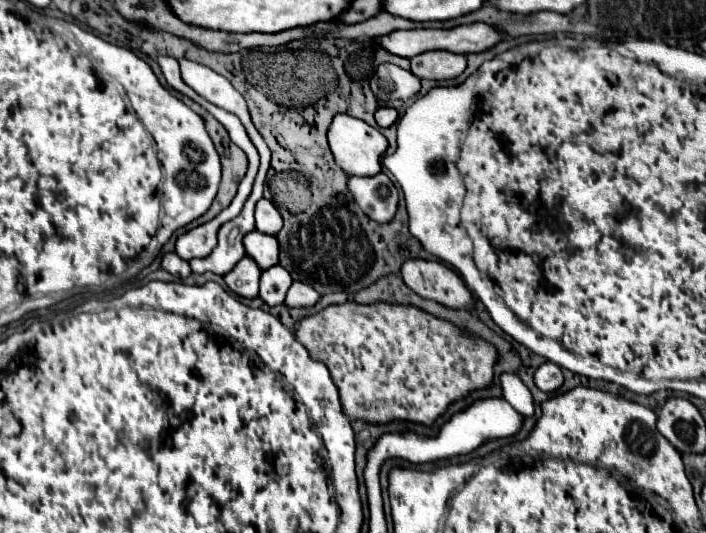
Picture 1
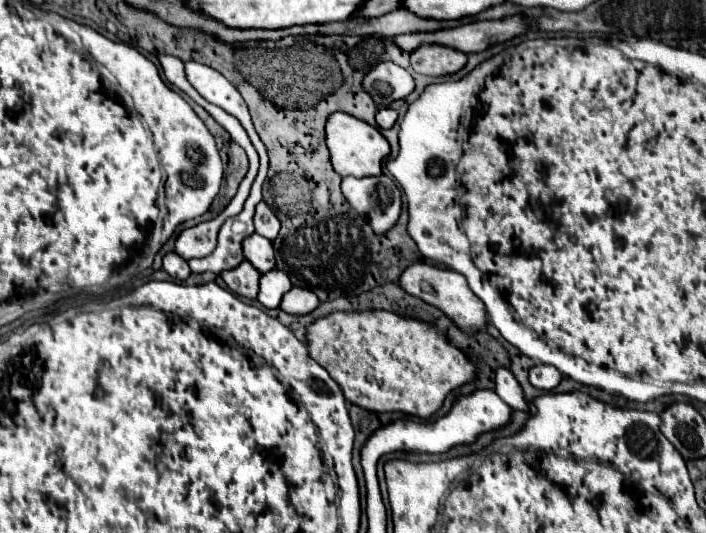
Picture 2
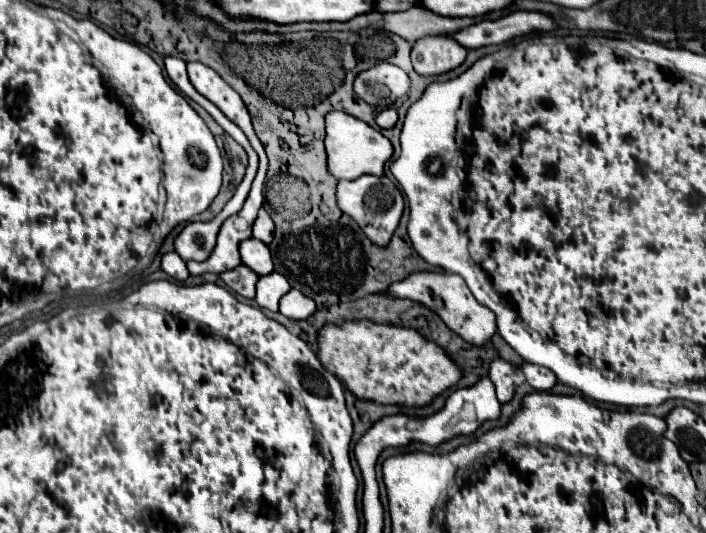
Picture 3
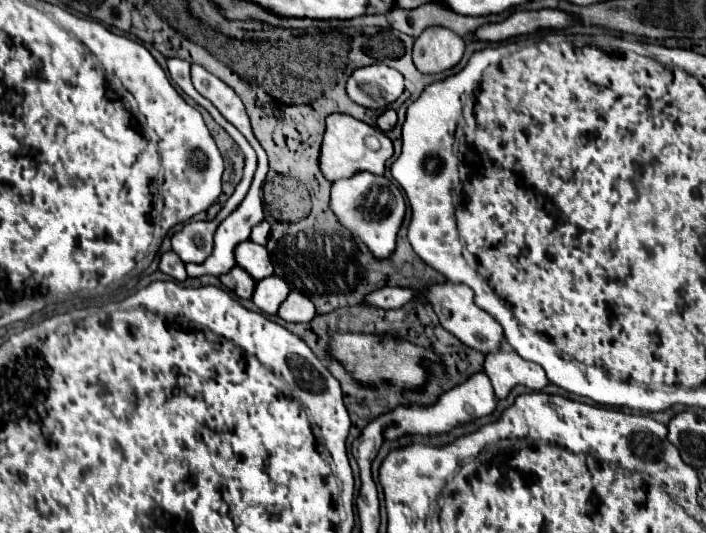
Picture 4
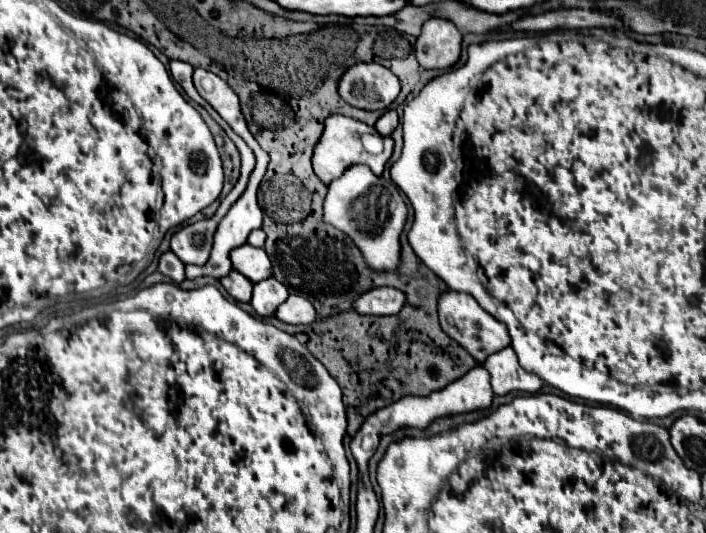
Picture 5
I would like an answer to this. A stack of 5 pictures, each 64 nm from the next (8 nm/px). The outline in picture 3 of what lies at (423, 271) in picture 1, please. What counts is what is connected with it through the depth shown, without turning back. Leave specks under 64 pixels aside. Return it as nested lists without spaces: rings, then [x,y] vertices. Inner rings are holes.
[[[412,272],[402,282],[390,286],[390,296],[402,296],[402,298],[422,302],[424,306],[434,310],[446,322],[446,326],[450,330],[454,330],[456,334],[460,334],[466,342],[470,342],[474,346],[486,344],[492,338],[492,334],[496,332],[494,314],[472,296],[464,278],[458,274],[452,274],[452,272]]]

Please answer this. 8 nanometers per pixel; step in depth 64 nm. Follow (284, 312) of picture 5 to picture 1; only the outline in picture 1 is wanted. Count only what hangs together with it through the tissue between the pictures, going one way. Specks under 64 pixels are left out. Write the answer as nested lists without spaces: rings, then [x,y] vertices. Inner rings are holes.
[[[294,280],[288,290],[286,304],[288,306],[314,306],[318,302],[318,298],[320,298],[318,292],[314,292],[314,288],[310,284]]]

